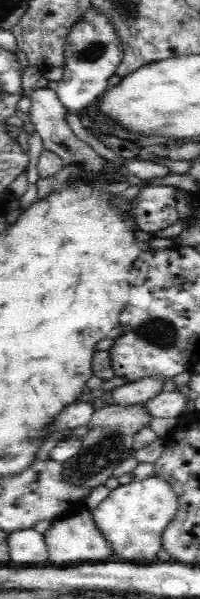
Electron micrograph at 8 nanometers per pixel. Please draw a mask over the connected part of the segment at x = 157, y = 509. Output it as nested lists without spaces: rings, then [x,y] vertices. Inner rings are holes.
[[[154,475],[144,480],[134,479],[130,484],[120,485],[117,489],[111,491],[109,496],[92,510],[95,522],[107,534],[107,540],[115,546],[115,556],[125,558],[125,560],[155,560],[156,554],[163,547],[163,536],[169,525],[173,524],[175,517],[178,517],[179,495],[175,493],[175,488],[167,479],[159,478]]]

